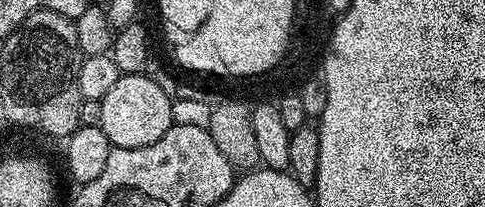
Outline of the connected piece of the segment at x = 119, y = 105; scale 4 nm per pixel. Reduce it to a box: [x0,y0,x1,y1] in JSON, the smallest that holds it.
[100,74,175,148]

